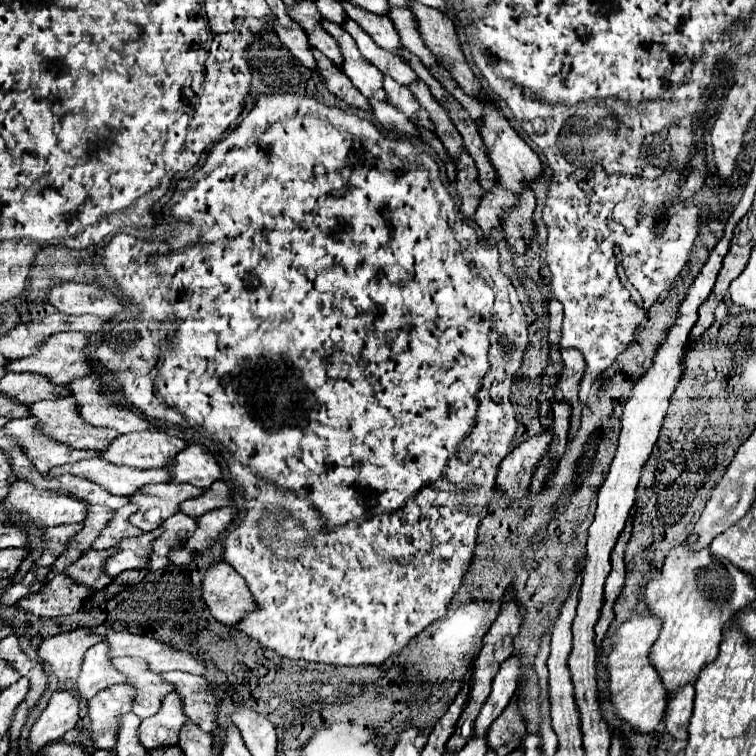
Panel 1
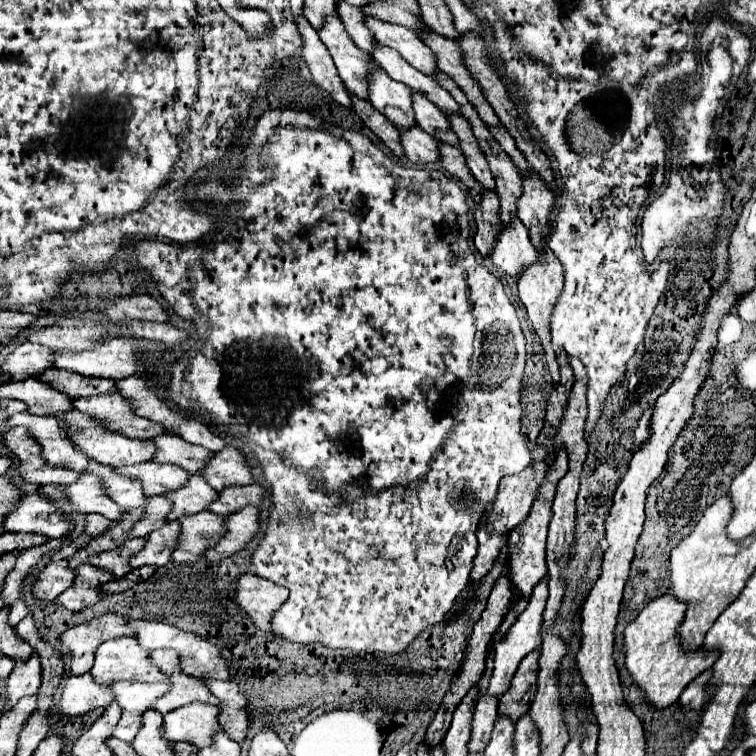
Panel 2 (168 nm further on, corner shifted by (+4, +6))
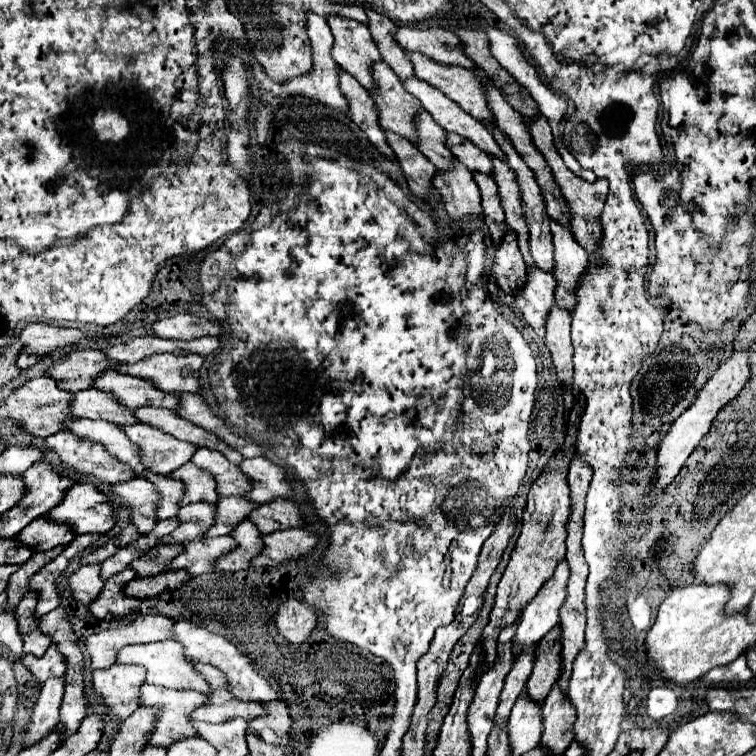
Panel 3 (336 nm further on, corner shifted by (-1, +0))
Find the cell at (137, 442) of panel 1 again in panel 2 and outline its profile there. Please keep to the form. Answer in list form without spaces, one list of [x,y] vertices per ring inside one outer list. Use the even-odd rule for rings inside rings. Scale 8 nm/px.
[[[160,434],[156,438],[150,438],[154,446],[154,462],[160,464],[176,464],[182,466],[188,474],[200,474],[200,466],[204,466],[204,458],[208,454],[202,446],[184,442],[182,438],[176,438],[172,434]]]

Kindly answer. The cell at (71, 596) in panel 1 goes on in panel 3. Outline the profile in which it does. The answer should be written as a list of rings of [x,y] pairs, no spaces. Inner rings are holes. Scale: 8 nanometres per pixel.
[[[131,568],[119,572],[117,576],[111,576],[103,586],[101,596],[89,606],[93,616],[99,618],[99,620],[113,620],[113,618],[127,616],[127,614],[135,612],[139,608],[141,600],[131,598],[123,592],[127,582],[133,580],[133,578],[137,578],[137,574]]]

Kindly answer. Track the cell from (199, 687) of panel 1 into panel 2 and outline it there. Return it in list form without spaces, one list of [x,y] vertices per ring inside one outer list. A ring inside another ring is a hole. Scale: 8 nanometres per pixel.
[[[200,678],[200,682],[220,700],[218,724],[226,732],[228,738],[242,742],[248,728],[248,714],[246,714],[246,698],[240,692],[238,684],[232,680],[208,680]]]

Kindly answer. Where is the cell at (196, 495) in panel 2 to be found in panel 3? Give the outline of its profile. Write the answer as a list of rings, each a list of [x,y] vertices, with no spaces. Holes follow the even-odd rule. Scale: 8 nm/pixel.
[[[221,498],[217,504],[217,524],[209,530],[209,536],[227,536],[233,532],[243,520],[249,518],[249,514],[257,508],[251,500],[245,498]]]

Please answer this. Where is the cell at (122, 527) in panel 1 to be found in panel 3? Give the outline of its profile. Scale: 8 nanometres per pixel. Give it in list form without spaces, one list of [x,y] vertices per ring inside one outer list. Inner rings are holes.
[[[205,502],[181,506],[177,516],[181,520],[181,526],[173,534],[165,536],[163,542],[183,544],[183,542],[191,542],[191,540],[201,540],[205,536],[205,532],[215,524],[215,506],[205,504]]]

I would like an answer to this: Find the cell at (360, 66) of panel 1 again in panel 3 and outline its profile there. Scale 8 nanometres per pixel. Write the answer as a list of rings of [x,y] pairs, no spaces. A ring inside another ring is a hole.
[[[421,110],[417,116],[417,132],[419,132],[419,150],[441,170],[451,168],[451,160],[455,158],[447,146],[447,132],[429,116],[429,112]]]

